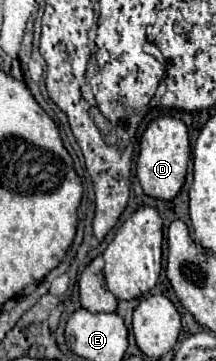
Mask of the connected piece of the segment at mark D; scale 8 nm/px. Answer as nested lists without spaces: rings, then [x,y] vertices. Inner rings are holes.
[[[161,116],[155,122],[151,122],[143,132],[137,158],[137,178],[143,192],[157,200],[173,200],[185,182],[189,158],[191,158],[189,134],[187,126],[181,120],[173,116]]]

